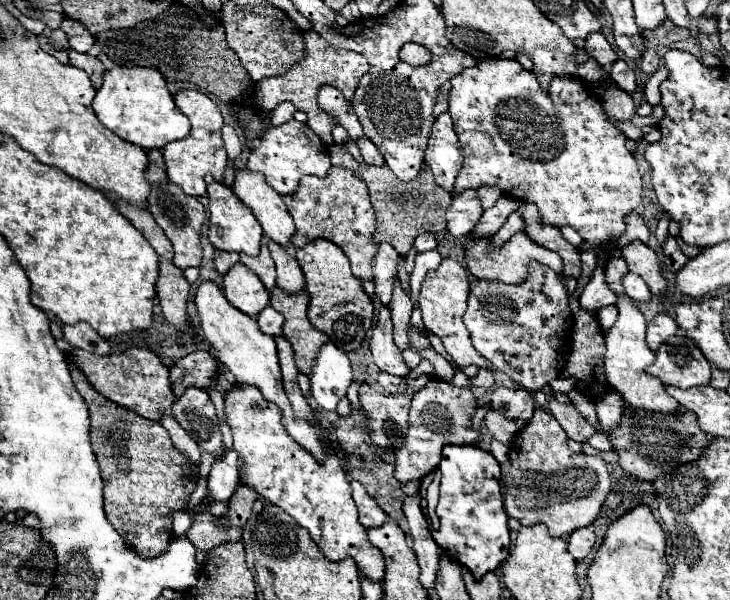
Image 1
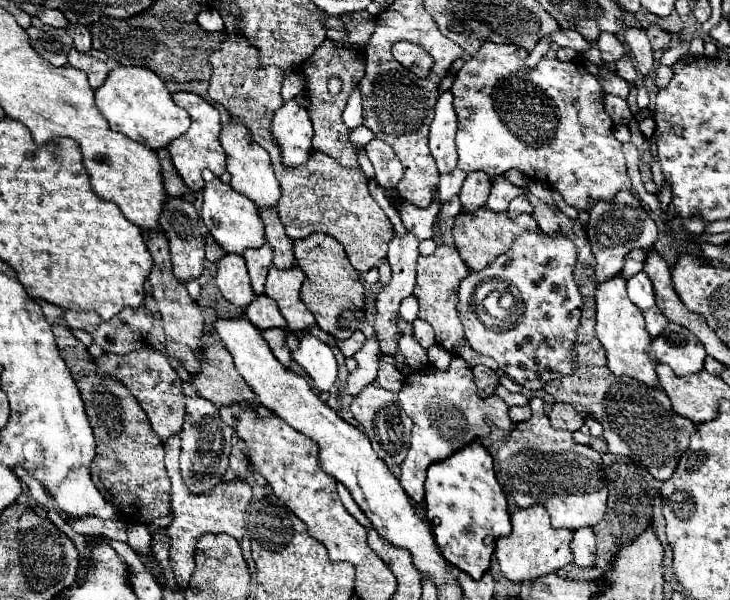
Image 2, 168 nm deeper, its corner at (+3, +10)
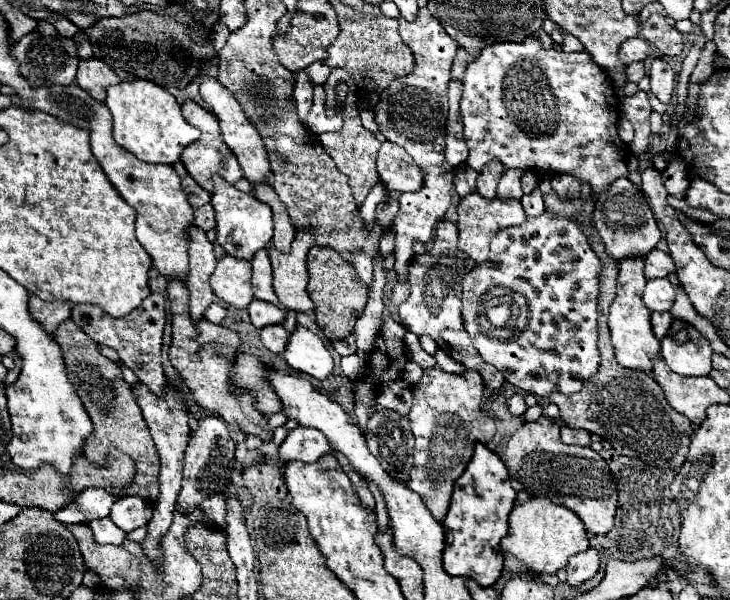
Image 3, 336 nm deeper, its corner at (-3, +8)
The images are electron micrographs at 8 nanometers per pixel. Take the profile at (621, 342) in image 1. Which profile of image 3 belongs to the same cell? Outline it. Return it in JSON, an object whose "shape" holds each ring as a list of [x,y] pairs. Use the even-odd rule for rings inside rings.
{"shape":[[[631,256],[619,262],[619,278],[617,278],[619,286],[617,286],[615,302],[611,304],[611,312],[609,312],[609,330],[611,330],[611,342],[615,346],[617,362],[631,370],[651,372],[653,362],[649,354],[655,352],[653,346],[659,346],[659,340],[651,332],[651,322],[649,322],[651,310],[643,304],[643,298],[641,298],[645,290],[645,282],[647,282],[643,274],[643,266],[645,266],[643,256]]]}

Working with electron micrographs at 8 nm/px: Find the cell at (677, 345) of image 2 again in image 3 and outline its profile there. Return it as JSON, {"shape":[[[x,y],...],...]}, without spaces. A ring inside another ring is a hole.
{"shape":[[[673,320],[661,340],[661,356],[681,376],[707,376],[711,372],[711,346],[691,324]]]}

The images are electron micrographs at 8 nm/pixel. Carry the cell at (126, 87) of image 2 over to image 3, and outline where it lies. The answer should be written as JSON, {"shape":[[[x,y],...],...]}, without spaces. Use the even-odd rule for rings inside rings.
{"shape":[[[147,80],[121,82],[107,88],[107,108],[113,114],[113,138],[115,142],[131,152],[135,158],[149,164],[175,164],[181,158],[181,152],[191,142],[199,140],[199,130],[189,126],[181,116],[181,106],[177,100]]]}

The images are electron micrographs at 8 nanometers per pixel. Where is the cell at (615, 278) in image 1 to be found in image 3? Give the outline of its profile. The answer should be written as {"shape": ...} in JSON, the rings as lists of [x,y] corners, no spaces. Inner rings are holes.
{"shape":[[[651,250],[645,256],[645,278],[653,280],[653,278],[661,278],[661,276],[669,276],[675,274],[675,262],[667,252],[661,250]]]}

